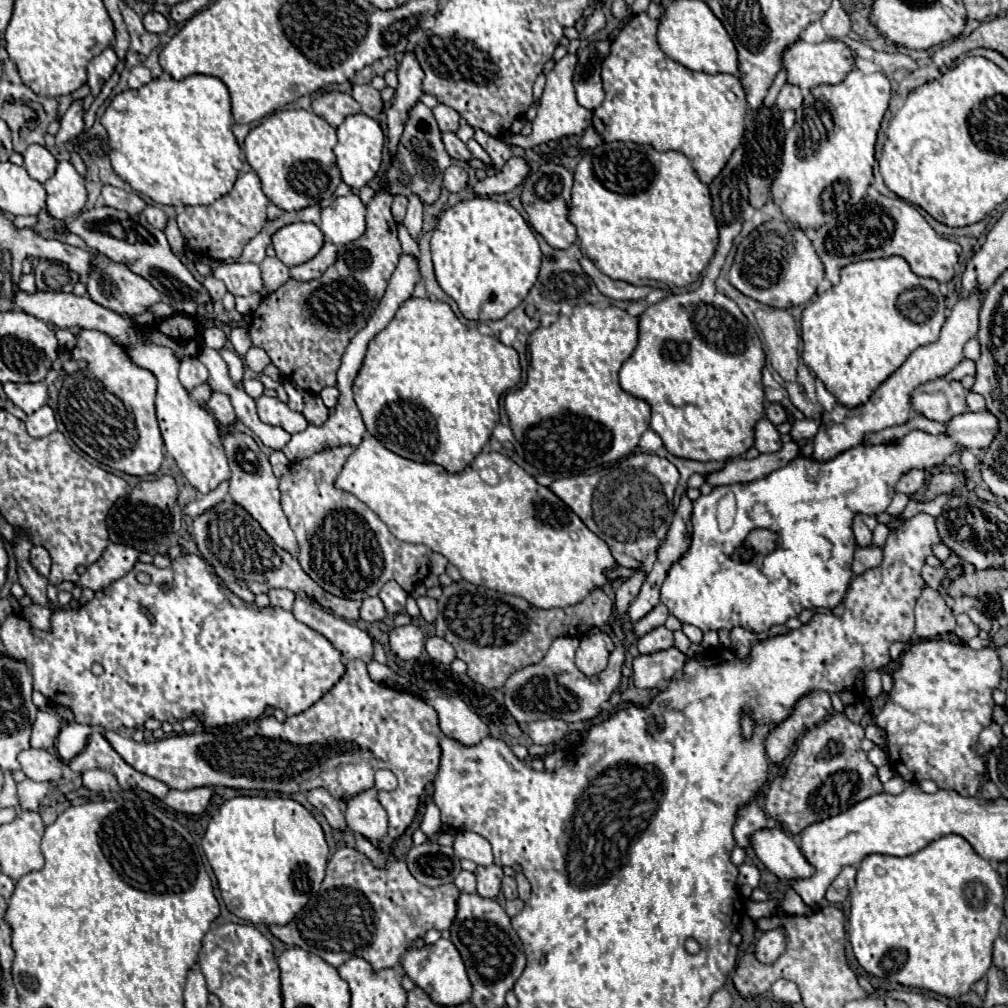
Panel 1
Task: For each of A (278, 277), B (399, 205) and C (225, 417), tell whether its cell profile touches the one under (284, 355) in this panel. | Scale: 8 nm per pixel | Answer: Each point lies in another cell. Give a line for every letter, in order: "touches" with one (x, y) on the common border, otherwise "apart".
A: touches (277, 288)
B: touches (391, 211)
C: apart

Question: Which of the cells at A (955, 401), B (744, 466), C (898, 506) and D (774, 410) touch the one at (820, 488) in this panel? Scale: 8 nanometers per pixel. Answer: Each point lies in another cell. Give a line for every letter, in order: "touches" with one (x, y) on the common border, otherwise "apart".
A: touches (956, 416)
B: touches (766, 474)
C: touches (889, 503)
D: apart

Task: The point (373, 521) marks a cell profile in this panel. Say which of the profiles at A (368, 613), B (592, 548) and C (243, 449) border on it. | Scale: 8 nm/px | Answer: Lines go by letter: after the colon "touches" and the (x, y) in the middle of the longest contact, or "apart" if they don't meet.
A: touches (369, 596)
B: touches (373, 510)
C: touches (287, 518)

